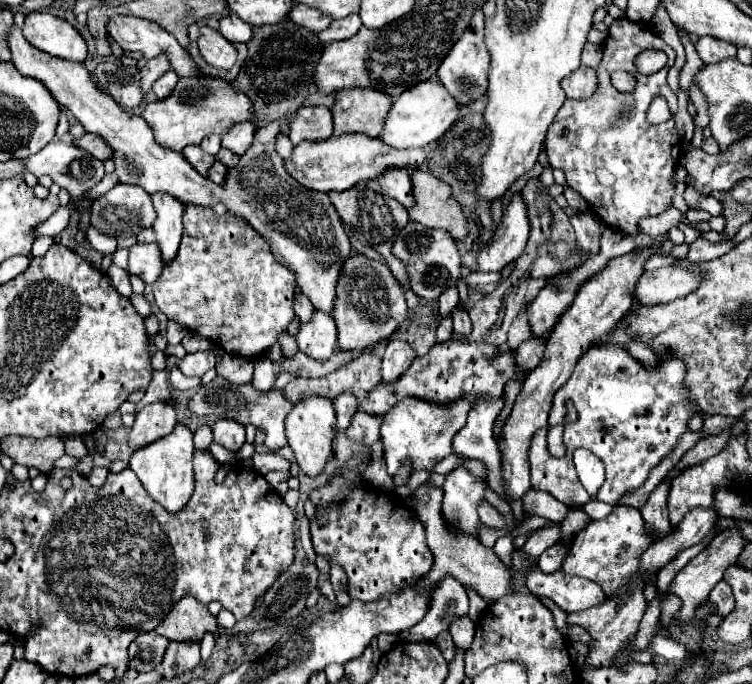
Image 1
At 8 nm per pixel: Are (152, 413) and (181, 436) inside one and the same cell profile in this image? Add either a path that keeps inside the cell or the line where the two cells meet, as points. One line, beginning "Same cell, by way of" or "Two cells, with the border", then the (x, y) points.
Two cells, with the border (134, 451), (168, 436), (173, 432), (178, 423)

